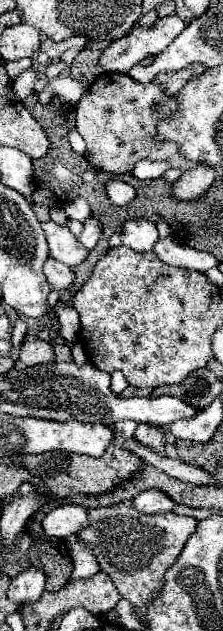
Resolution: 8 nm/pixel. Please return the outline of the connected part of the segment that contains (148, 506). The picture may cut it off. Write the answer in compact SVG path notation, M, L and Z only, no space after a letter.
M148 489L148 491L142 491L134 497L132 505L140 511L140 513L164 513L164 511L172 511L174 509L174 501L162 493L162 491L156 491L156 489Z

